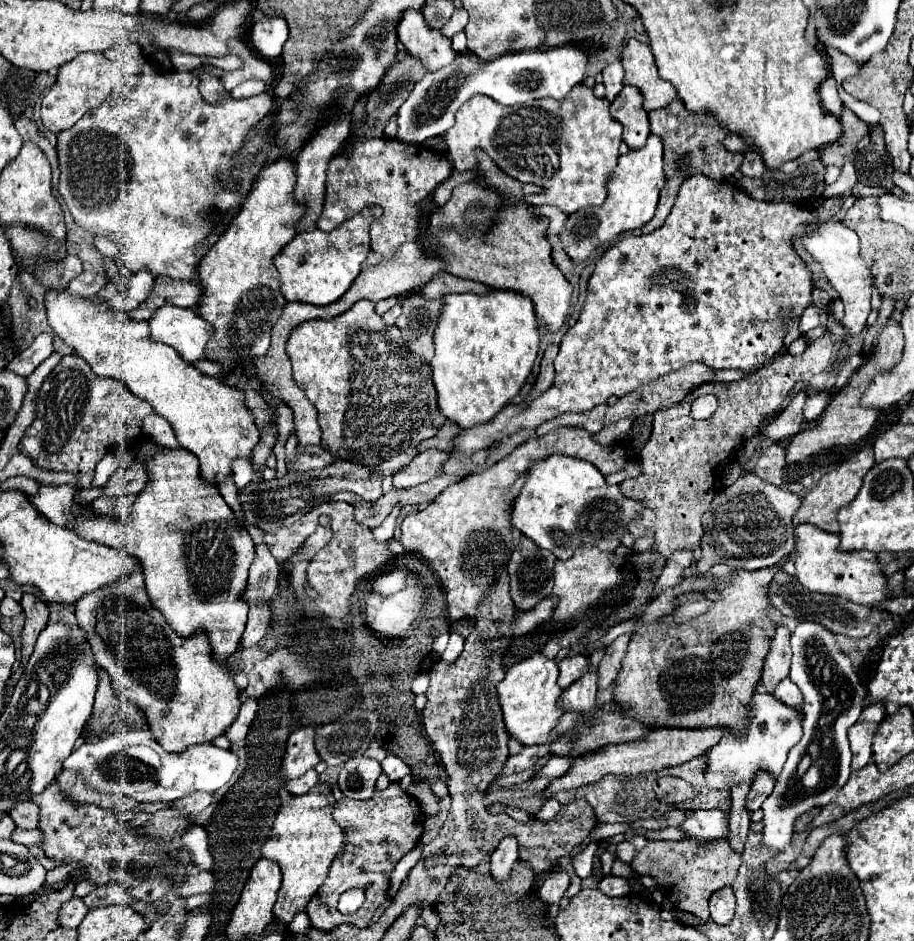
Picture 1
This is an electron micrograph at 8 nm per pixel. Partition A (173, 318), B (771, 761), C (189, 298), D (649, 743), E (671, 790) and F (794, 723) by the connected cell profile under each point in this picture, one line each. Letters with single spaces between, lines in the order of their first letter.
A
B F
C
D
E

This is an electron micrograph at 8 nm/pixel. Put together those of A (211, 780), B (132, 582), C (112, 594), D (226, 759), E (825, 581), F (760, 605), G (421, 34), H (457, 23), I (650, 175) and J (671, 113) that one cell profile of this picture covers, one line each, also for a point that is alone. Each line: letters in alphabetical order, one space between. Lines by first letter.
A D
B C
E
F
G
H
I
J

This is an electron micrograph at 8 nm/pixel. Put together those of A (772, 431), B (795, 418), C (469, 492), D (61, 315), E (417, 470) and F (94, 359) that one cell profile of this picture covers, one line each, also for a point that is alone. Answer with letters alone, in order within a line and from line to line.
A B
C
D F
E

